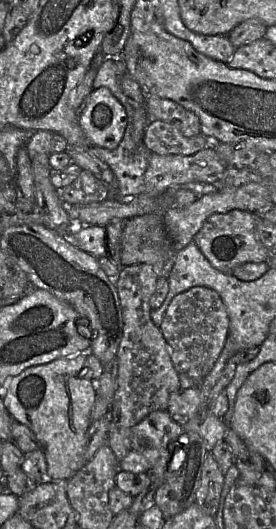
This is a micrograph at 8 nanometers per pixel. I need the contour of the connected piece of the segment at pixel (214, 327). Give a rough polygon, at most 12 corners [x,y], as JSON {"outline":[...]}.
{"outline":[[177,294],[159,328],[175,369],[200,386],[229,334],[220,295]]}

